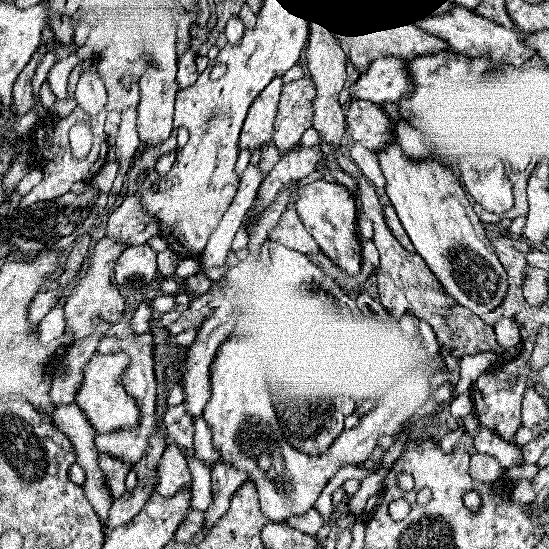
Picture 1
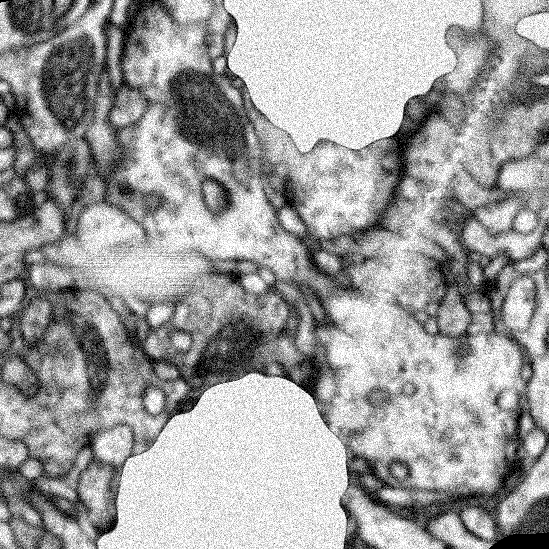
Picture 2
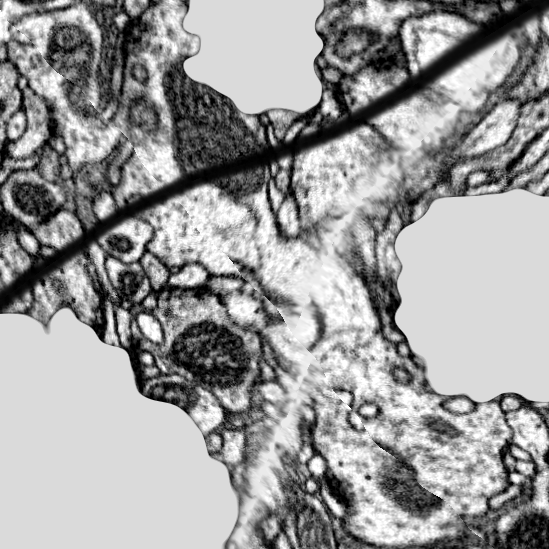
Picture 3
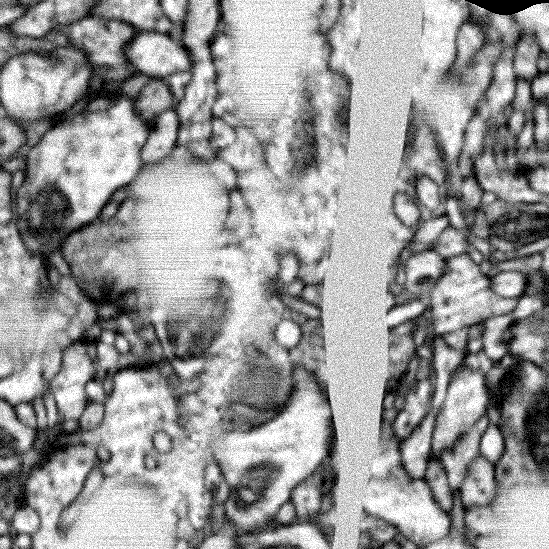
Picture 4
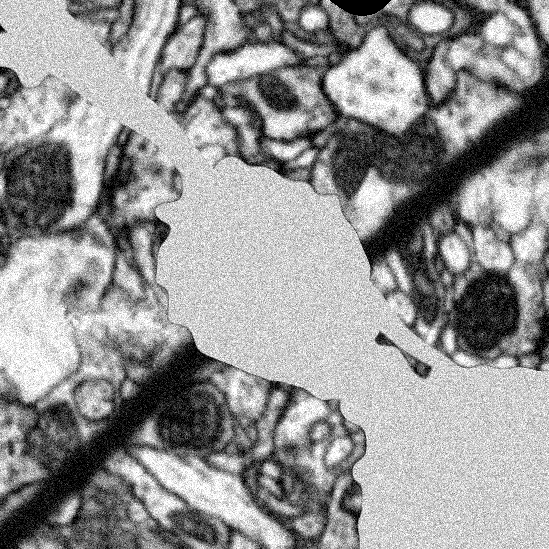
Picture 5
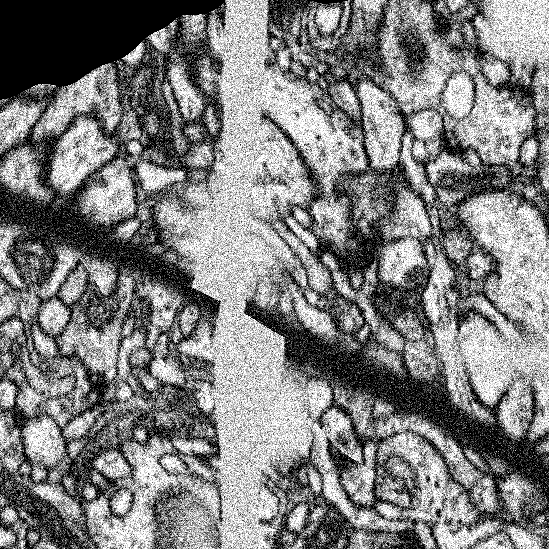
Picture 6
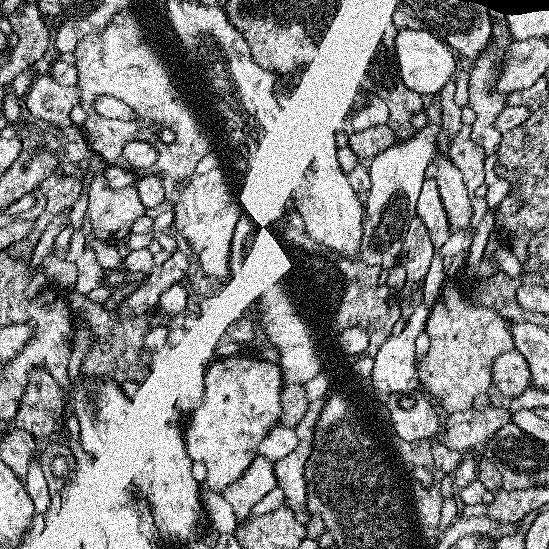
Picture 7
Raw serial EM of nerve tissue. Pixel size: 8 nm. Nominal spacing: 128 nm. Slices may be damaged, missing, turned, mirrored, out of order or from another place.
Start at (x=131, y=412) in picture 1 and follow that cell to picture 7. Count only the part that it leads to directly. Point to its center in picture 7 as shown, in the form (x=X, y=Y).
(x=449, y=181)

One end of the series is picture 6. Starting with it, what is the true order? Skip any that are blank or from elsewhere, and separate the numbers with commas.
6, 1, 4, 7, 3, 2, 5

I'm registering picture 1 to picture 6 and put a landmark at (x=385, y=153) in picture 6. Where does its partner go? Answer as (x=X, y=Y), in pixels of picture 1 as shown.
(x=152, y=154)

